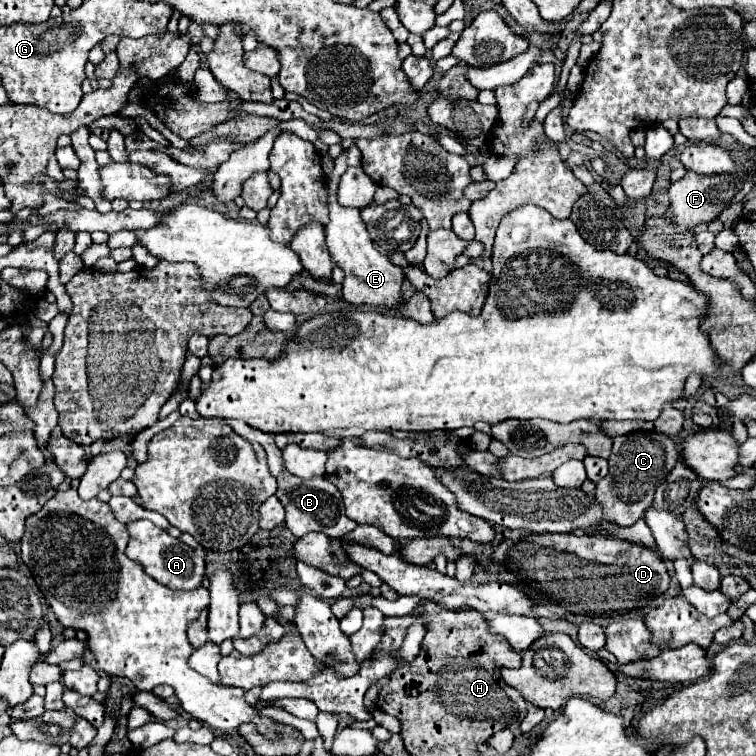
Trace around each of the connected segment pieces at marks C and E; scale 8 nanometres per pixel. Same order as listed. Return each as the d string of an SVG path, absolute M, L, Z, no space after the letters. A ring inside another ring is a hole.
M631 432L613 438L613 450L609 456L609 474L597 484L597 502L605 508L605 518L619 526L635 524L645 510L653 504L655 488L667 478L679 458L677 444L657 432Z
M327 190L325 196L327 208L329 208L329 222L325 224L325 238L327 248L333 258L333 262L345 272L343 280L343 298L351 304L379 304L379 306L397 306L401 298L401 284L405 280L403 270L395 264L391 264L383 254L379 254L373 246L373 240L369 238L369 232L359 218L357 208L339 206L337 194Z

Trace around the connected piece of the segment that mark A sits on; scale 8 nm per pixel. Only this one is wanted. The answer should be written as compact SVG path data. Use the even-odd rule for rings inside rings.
M131 520L127 522L127 530L129 530L129 544L125 554L131 560L141 562L151 578L169 586L171 590L195 590L201 586L205 576L205 560L197 556L197 552L191 546L183 544L179 538L169 536L165 530L157 528L149 520Z

